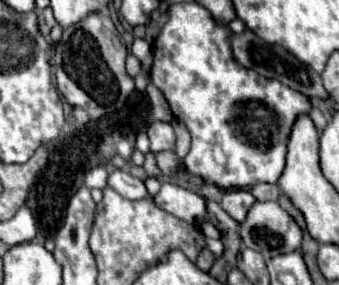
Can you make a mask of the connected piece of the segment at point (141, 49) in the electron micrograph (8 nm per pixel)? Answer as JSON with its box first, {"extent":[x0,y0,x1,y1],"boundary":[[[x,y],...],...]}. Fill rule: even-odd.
{"extent":[133,39,151,67],"boundary":[[[135,39],[133,43],[133,55],[137,55],[137,59],[143,63],[143,67],[151,63],[151,45],[145,39]]]}

